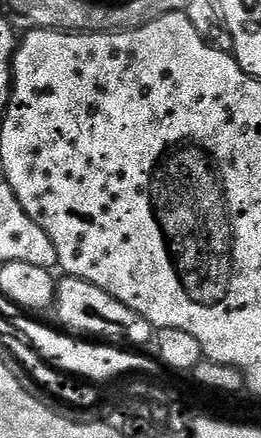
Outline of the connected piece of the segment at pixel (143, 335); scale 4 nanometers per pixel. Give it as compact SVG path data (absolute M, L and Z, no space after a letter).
M63 275L57 281L54 290L54 304L58 308L57 323L63 329L74 334L81 334L86 338L110 338L119 336L130 344L147 344L153 341L156 331L154 325L149 324L136 310L128 310L120 298L112 298L108 290L100 290L100 286L92 286L92 282L81 280L75 276Z

